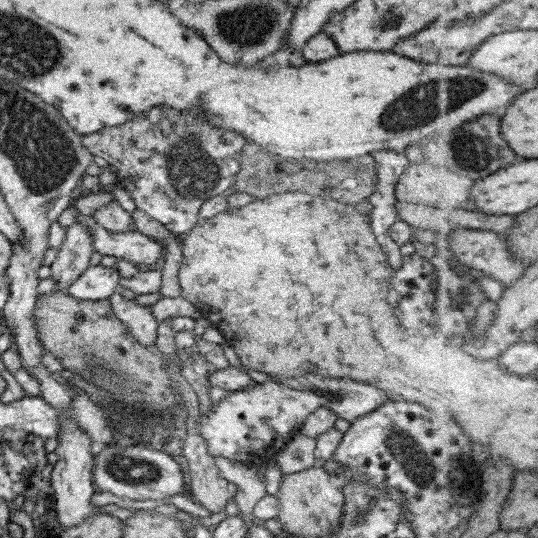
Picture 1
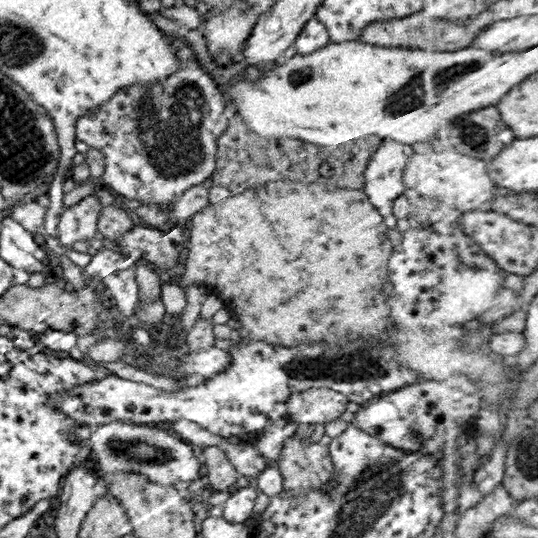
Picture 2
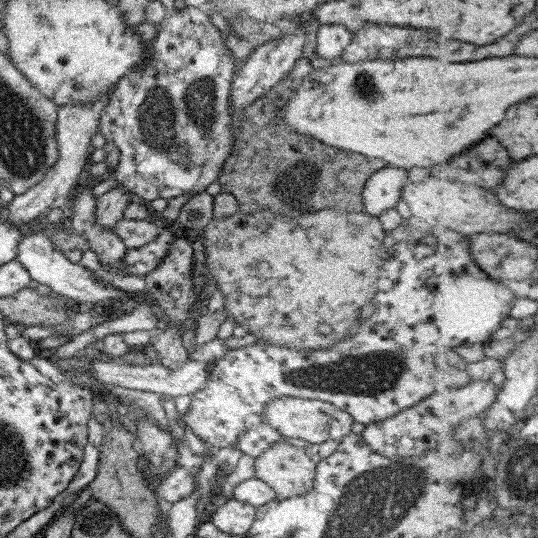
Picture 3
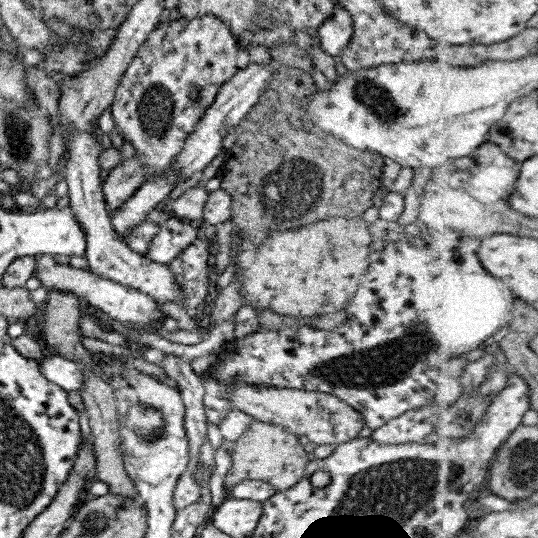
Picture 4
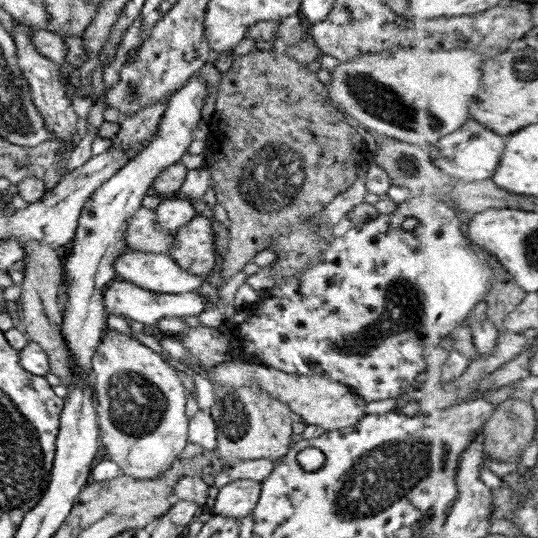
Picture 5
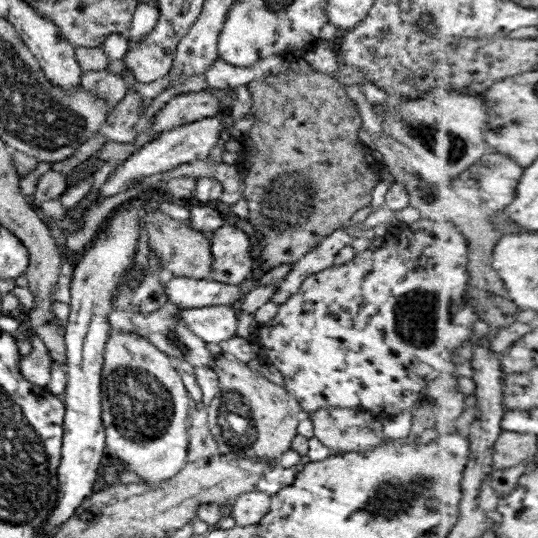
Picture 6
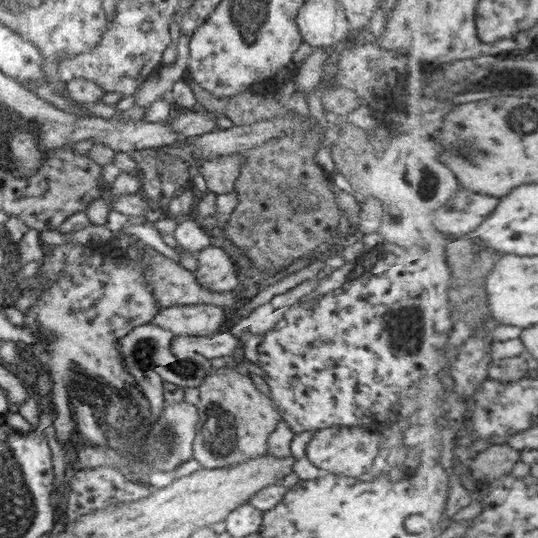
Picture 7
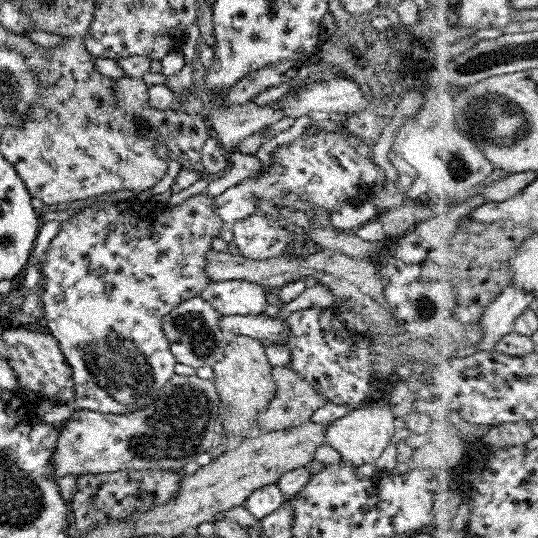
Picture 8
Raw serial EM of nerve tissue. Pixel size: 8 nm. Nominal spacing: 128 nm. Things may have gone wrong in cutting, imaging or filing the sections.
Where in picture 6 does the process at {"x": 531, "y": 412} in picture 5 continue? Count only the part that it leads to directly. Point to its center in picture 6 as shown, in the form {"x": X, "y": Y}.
{"x": 512, "y": 449}

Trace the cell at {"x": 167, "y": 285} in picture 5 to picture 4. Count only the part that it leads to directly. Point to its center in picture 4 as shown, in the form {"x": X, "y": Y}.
{"x": 107, "y": 257}

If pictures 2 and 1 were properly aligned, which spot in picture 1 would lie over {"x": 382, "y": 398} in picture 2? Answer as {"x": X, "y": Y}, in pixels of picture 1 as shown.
{"x": 376, "y": 417}

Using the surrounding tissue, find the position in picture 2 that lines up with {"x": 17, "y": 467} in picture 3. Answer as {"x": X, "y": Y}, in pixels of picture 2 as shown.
{"x": 23, "y": 453}

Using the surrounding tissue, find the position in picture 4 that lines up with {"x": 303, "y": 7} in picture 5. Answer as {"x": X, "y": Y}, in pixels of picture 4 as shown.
{"x": 327, "y": 26}

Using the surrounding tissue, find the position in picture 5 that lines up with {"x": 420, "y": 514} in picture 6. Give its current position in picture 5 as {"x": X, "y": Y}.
{"x": 415, "y": 491}

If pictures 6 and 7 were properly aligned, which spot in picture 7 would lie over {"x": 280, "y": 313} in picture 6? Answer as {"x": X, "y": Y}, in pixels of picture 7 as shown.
{"x": 267, "y": 330}

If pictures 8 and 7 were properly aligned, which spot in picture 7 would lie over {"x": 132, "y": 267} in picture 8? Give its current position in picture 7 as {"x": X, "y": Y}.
{"x": 101, "y": 291}

